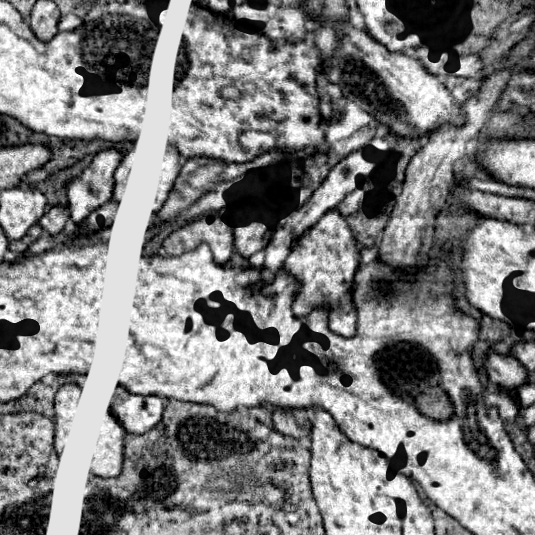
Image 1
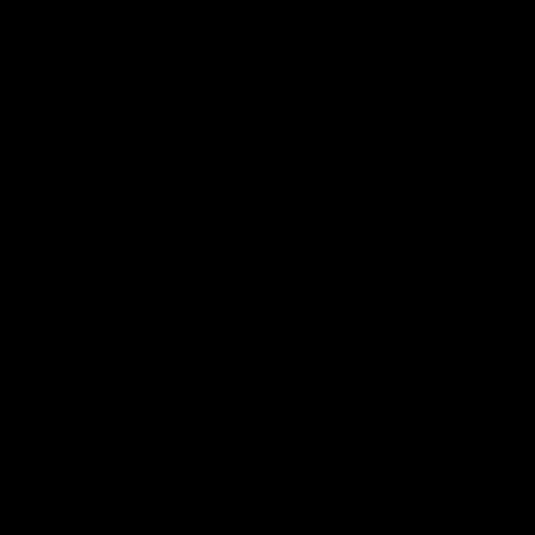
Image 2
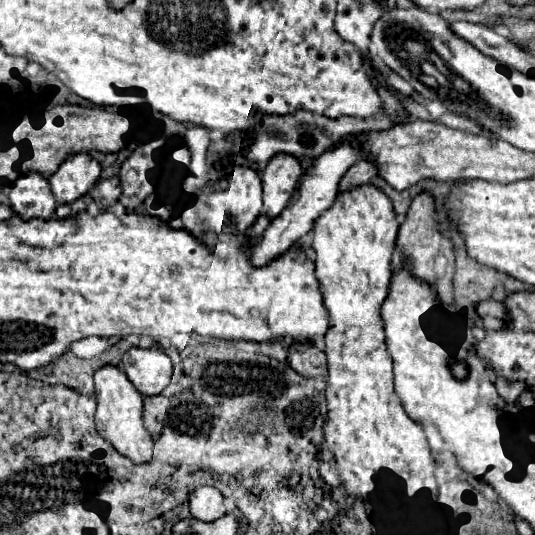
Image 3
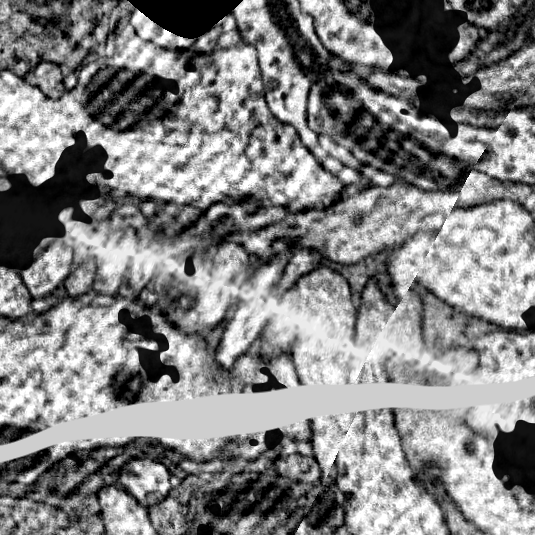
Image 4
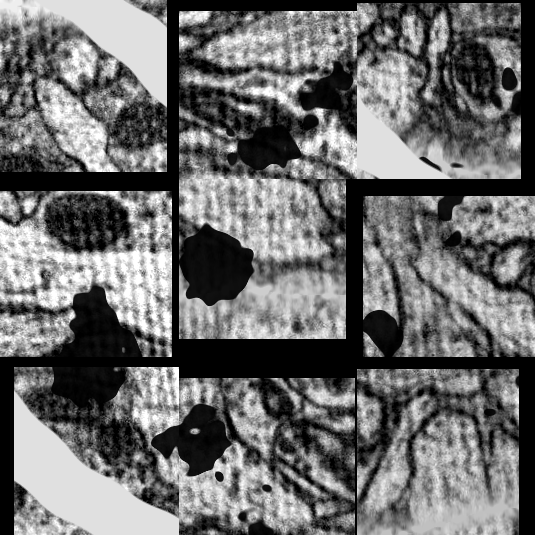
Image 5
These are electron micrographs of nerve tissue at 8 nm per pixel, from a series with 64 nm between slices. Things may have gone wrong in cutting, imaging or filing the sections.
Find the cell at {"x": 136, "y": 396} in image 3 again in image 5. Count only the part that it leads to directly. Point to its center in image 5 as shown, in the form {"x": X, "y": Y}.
{"x": 78, "y": 132}

